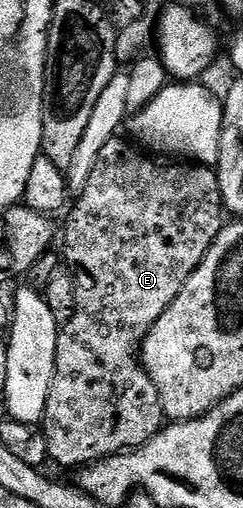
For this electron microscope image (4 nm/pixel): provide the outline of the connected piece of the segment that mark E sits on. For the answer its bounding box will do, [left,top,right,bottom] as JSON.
[44,141,224,469]

